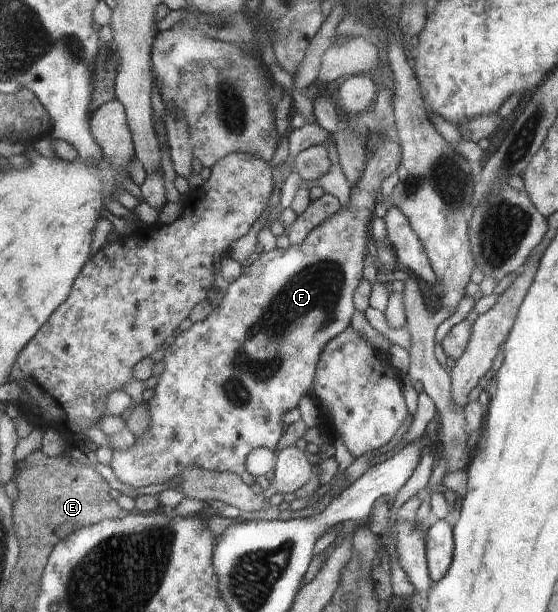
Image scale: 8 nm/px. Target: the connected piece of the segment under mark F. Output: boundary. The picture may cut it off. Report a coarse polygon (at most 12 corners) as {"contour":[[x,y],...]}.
{"contour":[[391,136],[349,205],[165,349],[133,489],[277,450],[348,329]]}

